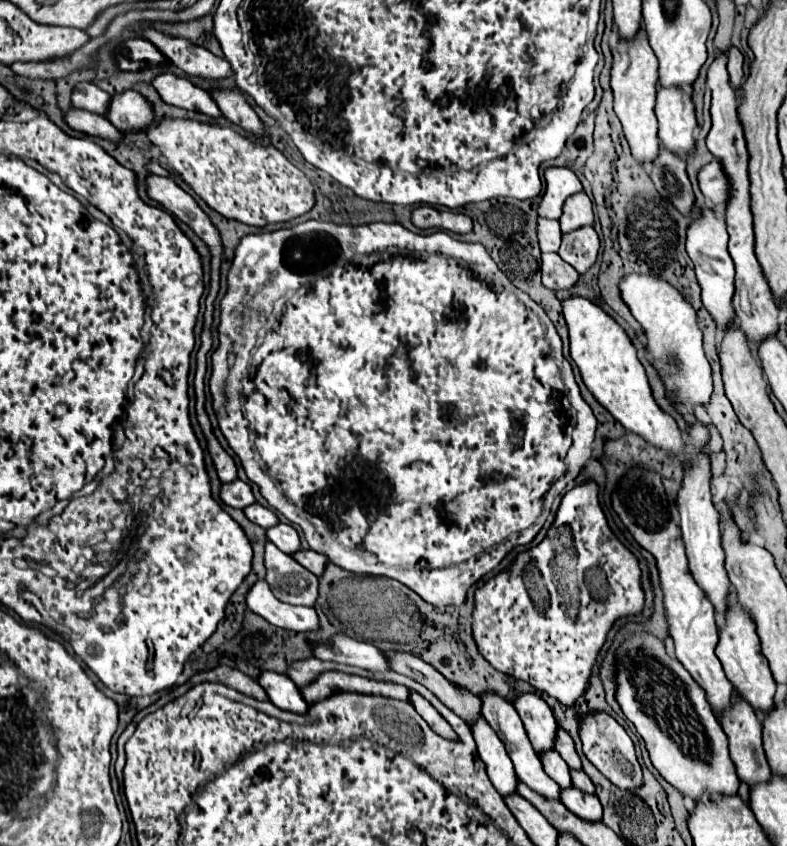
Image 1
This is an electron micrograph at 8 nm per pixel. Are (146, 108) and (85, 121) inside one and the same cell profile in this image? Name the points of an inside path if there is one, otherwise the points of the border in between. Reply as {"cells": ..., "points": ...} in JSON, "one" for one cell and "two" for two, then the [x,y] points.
{"cells":"two","points":[[106,117],[108,120],[110,120],[112,124],[114,124],[116,128],[118,128],[118,130],[121,130],[124,133]]}

